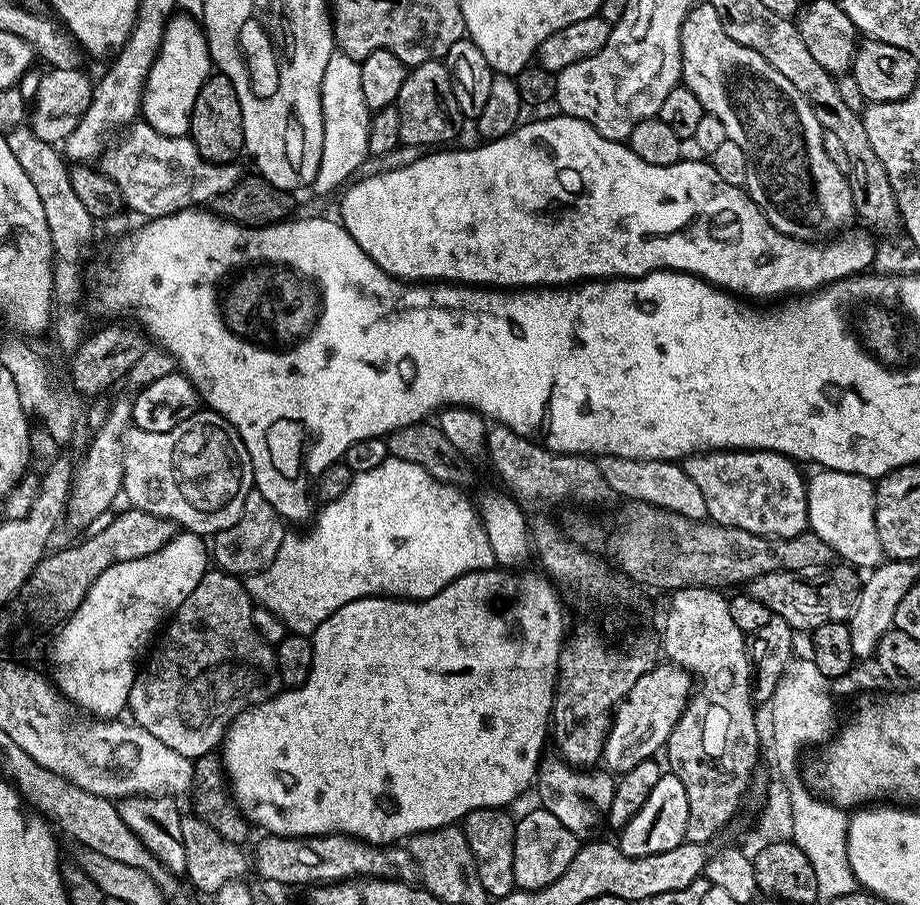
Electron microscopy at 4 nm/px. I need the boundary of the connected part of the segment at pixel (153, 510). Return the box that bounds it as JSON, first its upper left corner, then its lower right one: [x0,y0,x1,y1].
[120,410,254,538]

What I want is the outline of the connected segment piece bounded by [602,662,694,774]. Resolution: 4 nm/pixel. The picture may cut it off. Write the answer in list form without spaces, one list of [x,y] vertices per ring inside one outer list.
[[[671,662],[657,663],[648,669],[638,682],[626,694],[626,698],[617,704],[612,717],[612,729],[604,739],[603,763],[612,774],[622,774],[626,770],[634,770],[638,762],[653,759],[656,751],[663,749],[670,738],[670,730],[682,718],[684,707],[688,705],[688,697],[694,691],[693,677],[685,668],[678,668]]]

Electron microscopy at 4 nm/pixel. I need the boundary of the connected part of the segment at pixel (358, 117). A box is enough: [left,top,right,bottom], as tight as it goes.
[310,50,372,196]

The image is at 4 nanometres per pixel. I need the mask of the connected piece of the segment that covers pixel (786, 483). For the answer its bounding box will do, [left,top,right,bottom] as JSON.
[682,450,809,538]

